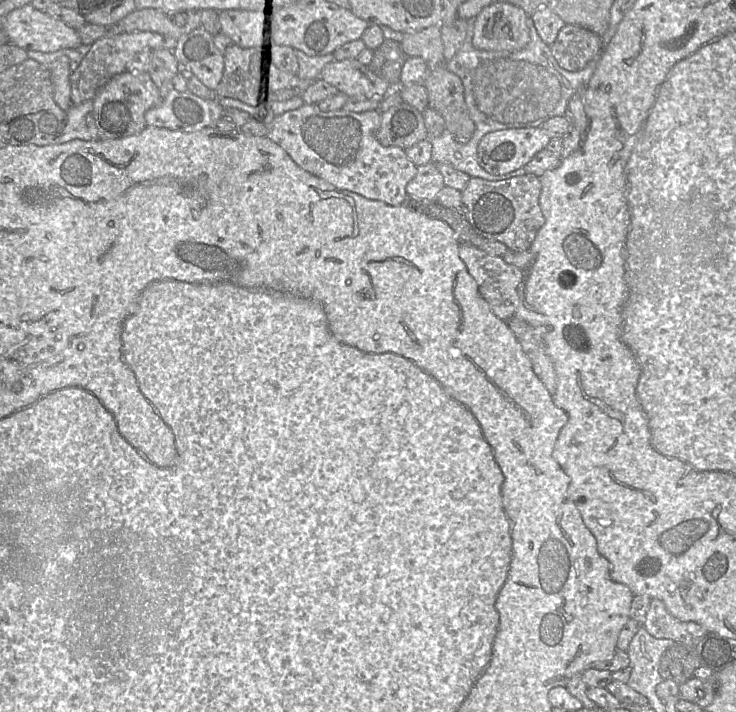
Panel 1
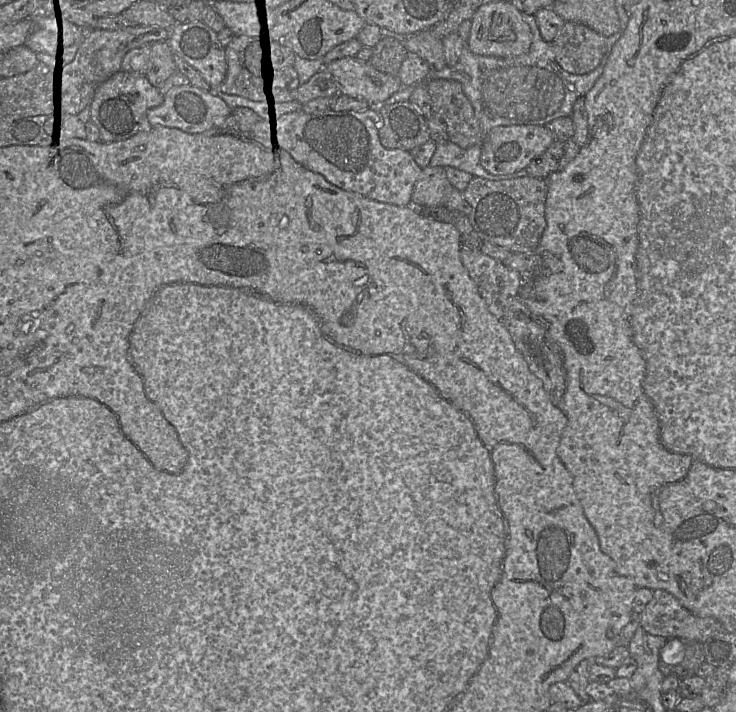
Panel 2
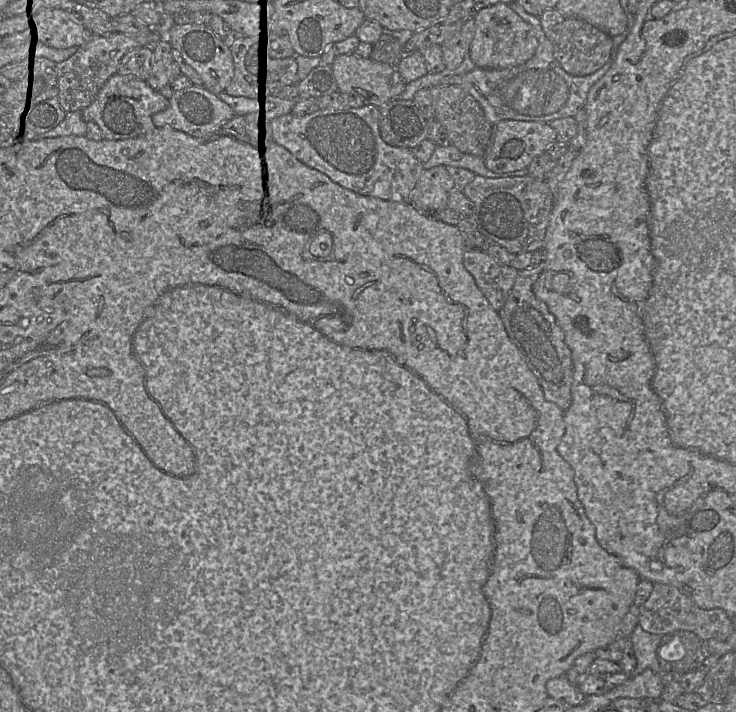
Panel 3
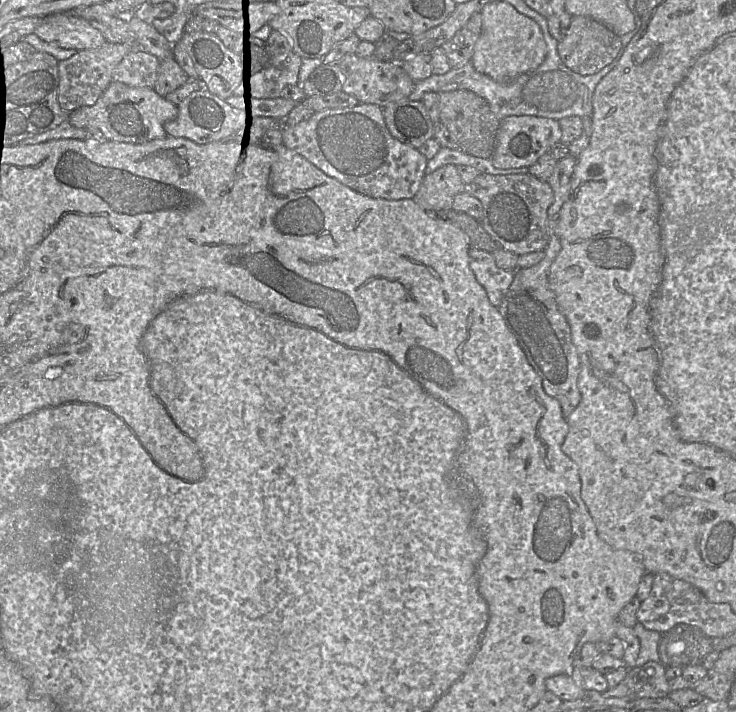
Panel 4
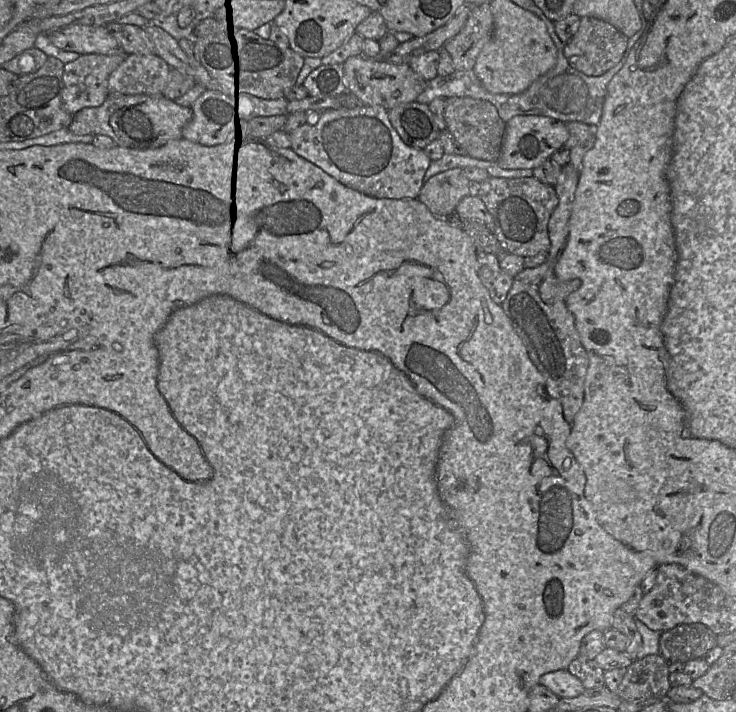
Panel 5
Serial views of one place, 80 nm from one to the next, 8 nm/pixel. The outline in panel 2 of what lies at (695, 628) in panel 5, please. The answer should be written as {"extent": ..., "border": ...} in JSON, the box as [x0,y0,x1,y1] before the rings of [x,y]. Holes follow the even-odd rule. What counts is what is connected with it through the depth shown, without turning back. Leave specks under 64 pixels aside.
{"extent":[659,638,705,681],"border":[[[667,638],[659,652],[659,668],[664,677],[676,676],[680,681],[697,675],[705,662],[703,644],[683,638]]]}

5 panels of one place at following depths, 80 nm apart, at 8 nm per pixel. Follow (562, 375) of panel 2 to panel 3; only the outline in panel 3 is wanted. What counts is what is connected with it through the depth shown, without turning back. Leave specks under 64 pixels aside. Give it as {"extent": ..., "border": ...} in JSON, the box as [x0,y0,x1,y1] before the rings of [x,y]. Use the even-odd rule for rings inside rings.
{"extent":[498,252,573,413],"border":[[[544,252],[541,262],[529,269],[519,270],[515,283],[498,314],[511,341],[518,347],[526,364],[534,373],[543,390],[545,398],[556,404],[564,413],[572,403],[573,362],[571,351],[566,344],[565,335],[548,306],[533,291],[533,286],[544,268]]]}

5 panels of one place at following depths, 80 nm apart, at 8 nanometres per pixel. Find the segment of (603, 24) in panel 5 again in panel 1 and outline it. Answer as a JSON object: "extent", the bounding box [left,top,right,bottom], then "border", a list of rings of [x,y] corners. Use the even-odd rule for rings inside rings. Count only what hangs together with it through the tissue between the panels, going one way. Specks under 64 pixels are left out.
{"extent":[550,24,603,72],"border":[[[565,24],[550,48],[561,68],[577,72],[602,53],[603,40],[601,36],[582,26]]]}

